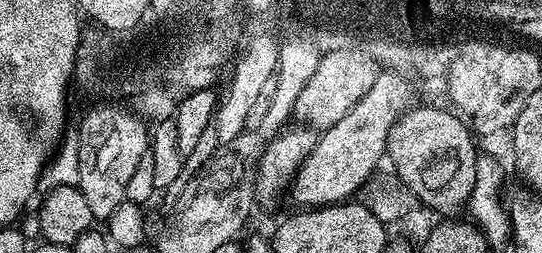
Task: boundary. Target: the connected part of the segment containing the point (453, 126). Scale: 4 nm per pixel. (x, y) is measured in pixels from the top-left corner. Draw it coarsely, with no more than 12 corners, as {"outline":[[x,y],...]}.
{"outline":[[418,104],[386,141],[426,210],[454,216],[480,154],[454,116]]}

